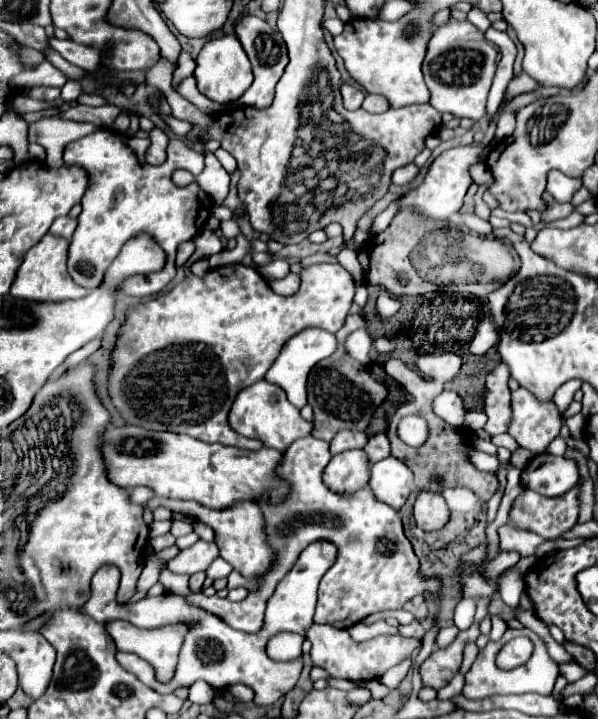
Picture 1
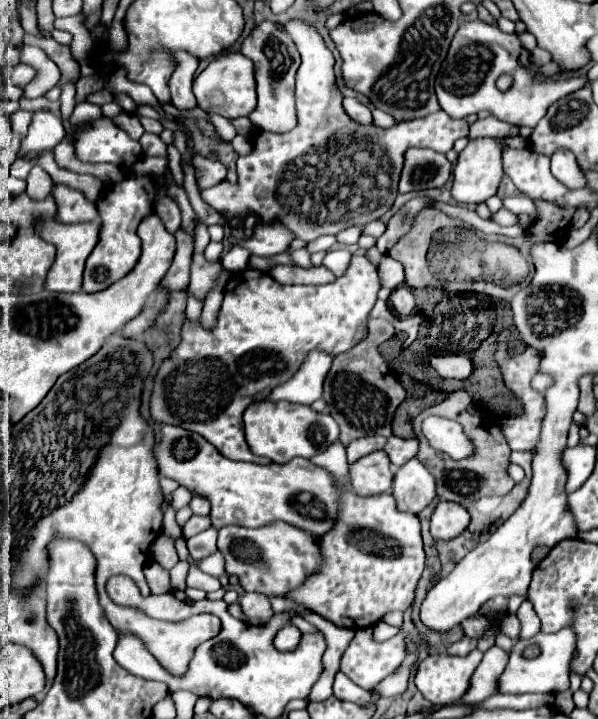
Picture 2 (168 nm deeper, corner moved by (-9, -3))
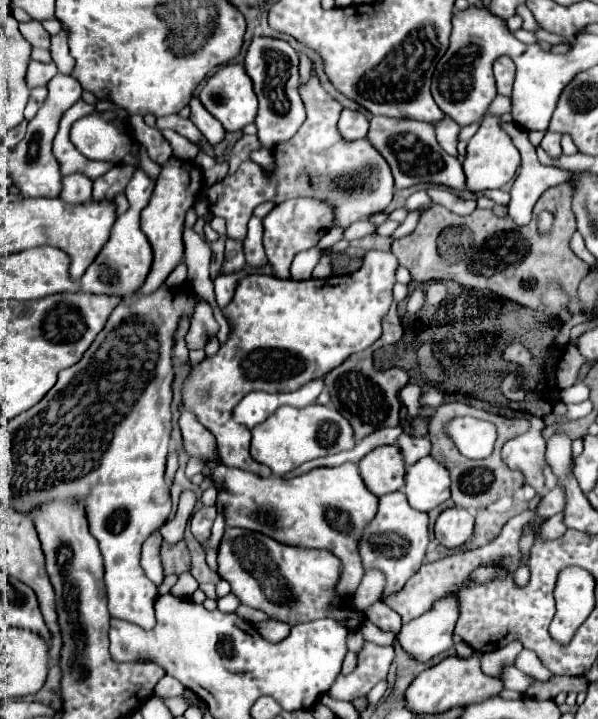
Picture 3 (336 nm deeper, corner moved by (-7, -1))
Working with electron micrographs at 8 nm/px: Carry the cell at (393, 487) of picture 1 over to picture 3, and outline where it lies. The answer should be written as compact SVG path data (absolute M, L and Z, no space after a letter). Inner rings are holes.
M426 456L406 468L402 492L414 510L428 512L450 498L448 470L432 456Z

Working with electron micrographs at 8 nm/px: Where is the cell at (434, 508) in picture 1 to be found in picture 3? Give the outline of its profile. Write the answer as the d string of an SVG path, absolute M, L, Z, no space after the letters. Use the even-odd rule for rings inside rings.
M446 508L434 526L434 536L446 548L456 548L464 544L474 528L474 516L462 508Z

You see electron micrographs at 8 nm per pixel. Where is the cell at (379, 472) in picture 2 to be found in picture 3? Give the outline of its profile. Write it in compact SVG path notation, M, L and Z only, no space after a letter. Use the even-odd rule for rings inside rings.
M378 446L358 464L360 476L376 496L402 490L404 486L404 462L398 446Z

